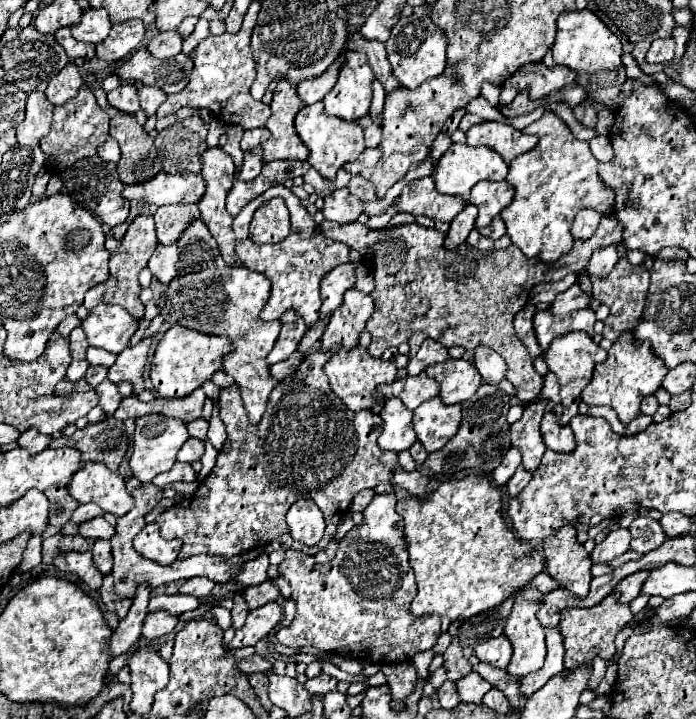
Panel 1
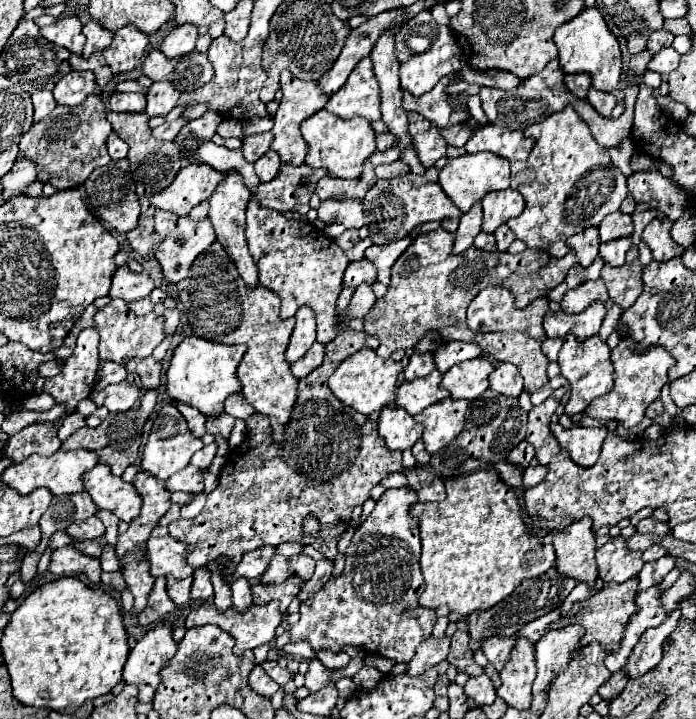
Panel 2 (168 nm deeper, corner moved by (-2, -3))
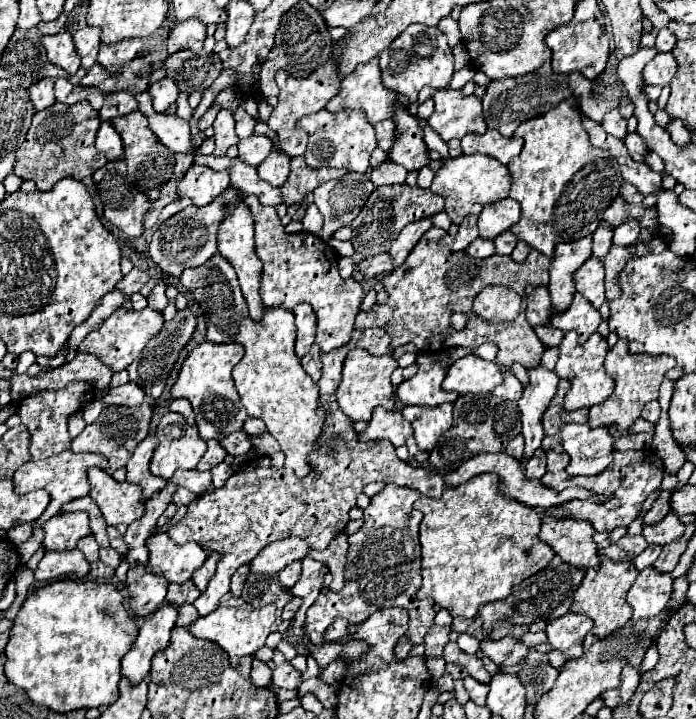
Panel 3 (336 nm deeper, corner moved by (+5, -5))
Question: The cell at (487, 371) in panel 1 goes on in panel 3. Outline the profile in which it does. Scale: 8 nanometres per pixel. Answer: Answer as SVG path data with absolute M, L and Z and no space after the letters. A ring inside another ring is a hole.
M507 373L505 379L503 379L503 383L493 389L495 397L499 397L499 399L511 399L511 401L517 401L521 397L521 393L523 393L523 385L511 373Z

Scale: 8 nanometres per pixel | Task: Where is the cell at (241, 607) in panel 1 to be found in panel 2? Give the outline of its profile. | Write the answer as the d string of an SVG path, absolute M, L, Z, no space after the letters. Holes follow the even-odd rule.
M246 577L236 579L232 585L232 601L236 605L238 611L246 611L252 605L252 597L250 597L250 581Z

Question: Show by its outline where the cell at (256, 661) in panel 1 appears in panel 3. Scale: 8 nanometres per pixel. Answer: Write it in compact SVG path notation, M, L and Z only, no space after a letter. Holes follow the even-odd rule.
M281 663L273 669L271 677L271 687L273 689L297 689L301 683L301 673L295 671L289 663Z

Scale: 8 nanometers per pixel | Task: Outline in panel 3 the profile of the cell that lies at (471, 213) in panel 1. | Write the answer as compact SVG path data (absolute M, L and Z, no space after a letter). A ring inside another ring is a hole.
M475 207L475 211L469 213L469 215L461 221L459 231L457 231L457 235L455 235L455 241L453 241L453 251L463 251L473 239L479 237L477 217L479 217L479 207Z

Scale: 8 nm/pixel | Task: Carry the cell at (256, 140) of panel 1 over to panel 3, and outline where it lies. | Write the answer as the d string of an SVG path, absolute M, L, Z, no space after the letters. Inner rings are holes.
M251 135L247 139L241 139L237 147L239 147L239 159L243 163L257 167L271 153L273 143L267 135Z

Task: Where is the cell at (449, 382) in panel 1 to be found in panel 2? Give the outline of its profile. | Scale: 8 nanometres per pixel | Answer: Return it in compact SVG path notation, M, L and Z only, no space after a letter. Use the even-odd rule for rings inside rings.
M476 357L454 365L442 377L442 389L450 391L454 399L476 399L488 389L488 375L494 371L494 363L486 357Z

